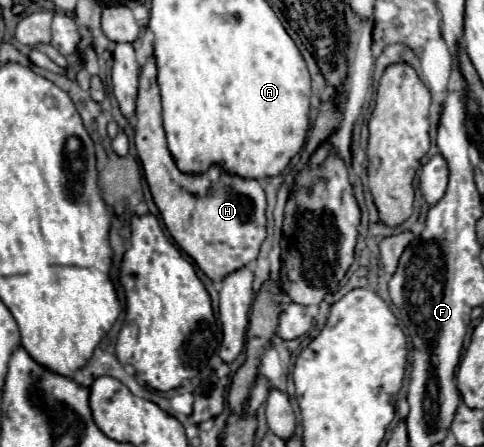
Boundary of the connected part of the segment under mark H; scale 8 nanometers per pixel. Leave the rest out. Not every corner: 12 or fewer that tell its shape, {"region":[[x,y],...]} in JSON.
{"region":[[142,66],[136,150],[176,244],[216,284],[258,258],[266,196],[166,146]]}

